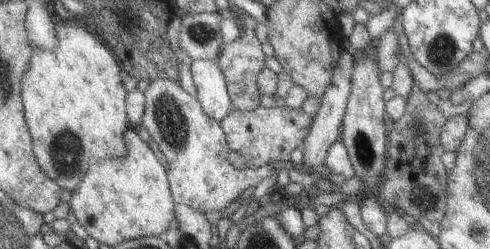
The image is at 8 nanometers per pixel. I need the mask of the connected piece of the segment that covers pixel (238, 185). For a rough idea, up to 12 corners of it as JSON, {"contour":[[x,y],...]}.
{"contour":[[174,80],[144,92],[140,127],[175,204],[225,210],[283,165],[244,171],[220,122]]}

